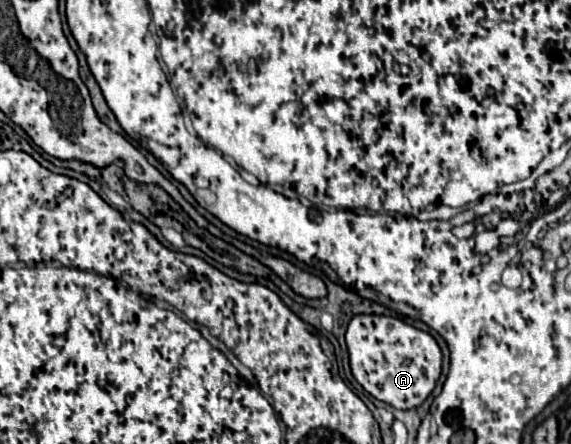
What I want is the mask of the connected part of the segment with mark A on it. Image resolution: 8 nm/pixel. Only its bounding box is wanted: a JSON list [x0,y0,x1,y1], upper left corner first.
[346,315,442,409]

